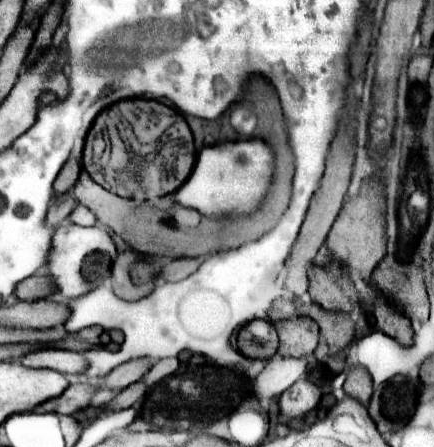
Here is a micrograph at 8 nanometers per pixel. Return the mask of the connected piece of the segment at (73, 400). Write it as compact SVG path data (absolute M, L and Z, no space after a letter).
M75 383L75 385L69 385L69 389L65 389L59 397L53 397L51 401L45 401L43 405L39 405L35 411L73 415L89 407L93 393L95 393L95 387L91 387L89 383Z

